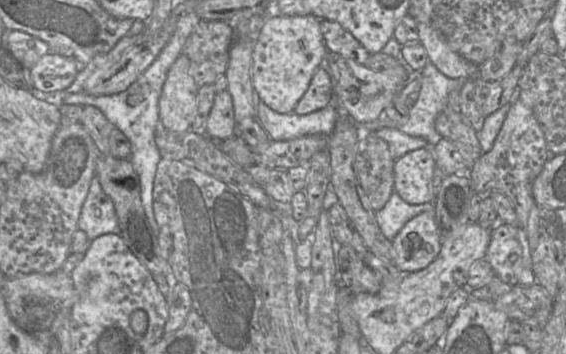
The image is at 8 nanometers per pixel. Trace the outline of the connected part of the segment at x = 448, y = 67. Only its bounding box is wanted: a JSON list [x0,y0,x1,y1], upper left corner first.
[416,22,479,80]

